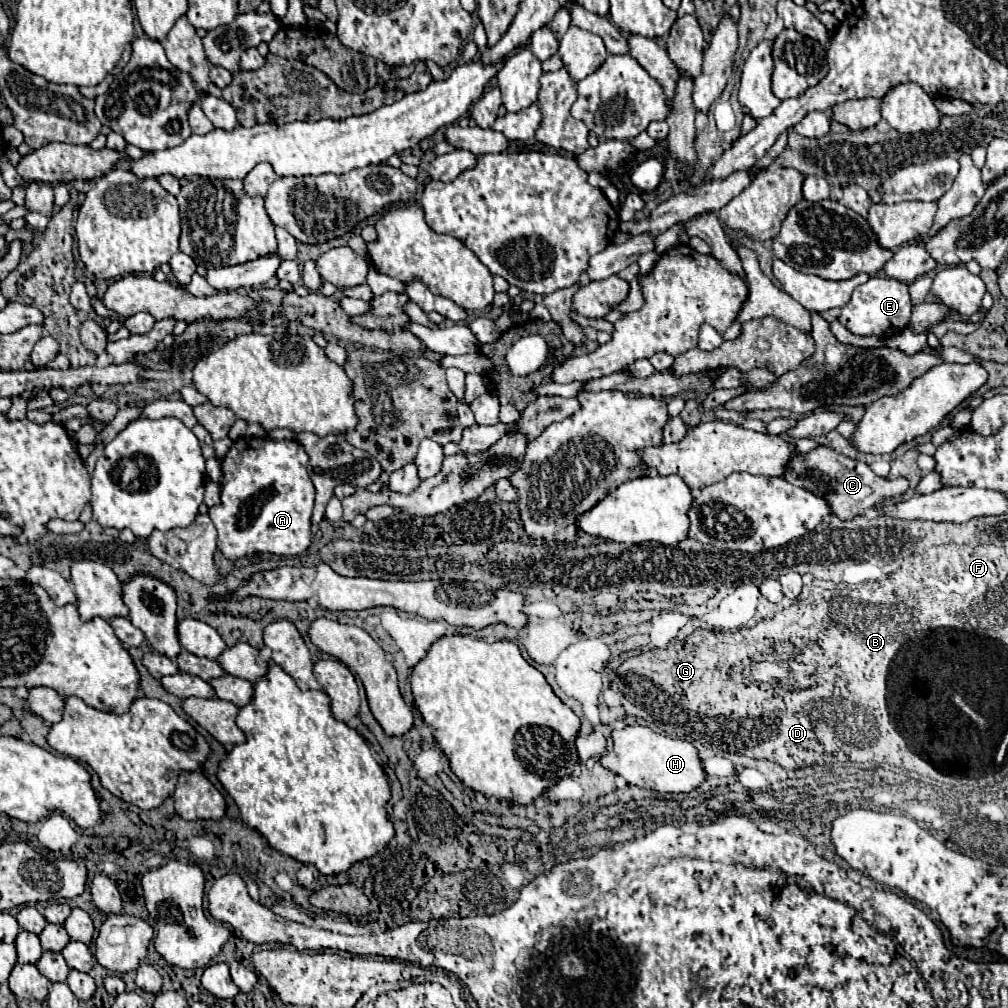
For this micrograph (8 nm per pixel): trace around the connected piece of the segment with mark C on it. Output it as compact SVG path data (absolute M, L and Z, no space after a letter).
M818 447L806 455L808 463L804 463L804 459L796 459L796 463L792 463L792 467L788 467L784 473L784 479L792 485L808 487L808 491L816 491L816 495L824 495L824 499L832 503L832 513L840 519L854 519L858 515L864 515L872 503L882 503L886 497L898 497L908 489L906 479L888 481L884 477L878 477L866 463L844 457L834 449Z

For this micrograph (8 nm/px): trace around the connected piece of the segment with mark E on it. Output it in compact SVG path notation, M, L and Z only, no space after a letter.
M878 275L854 289L852 299L842 307L838 321L854 335L876 335L888 339L898 335L908 325L910 313L912 313L912 303L908 295L908 285L898 279Z

